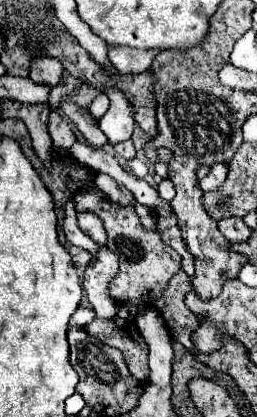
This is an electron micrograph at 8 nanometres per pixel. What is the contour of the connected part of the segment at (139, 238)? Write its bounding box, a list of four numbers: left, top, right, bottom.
[74,192,182,306]

